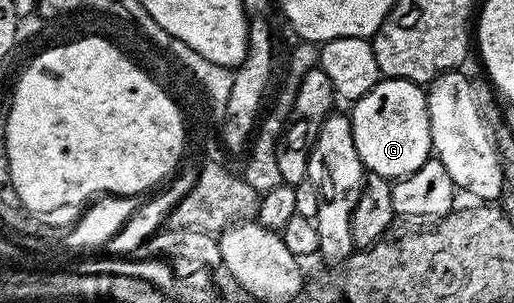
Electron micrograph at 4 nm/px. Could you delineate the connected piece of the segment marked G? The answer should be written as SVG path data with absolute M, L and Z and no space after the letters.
M379 79L378 85L353 101L352 130L362 165L373 175L401 178L420 170L432 156L432 134L426 94L410 80Z

